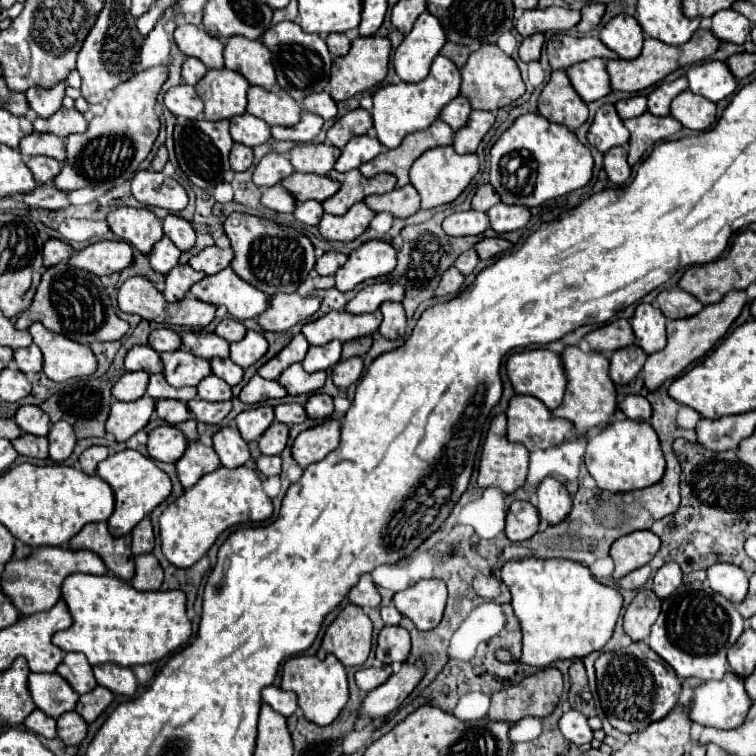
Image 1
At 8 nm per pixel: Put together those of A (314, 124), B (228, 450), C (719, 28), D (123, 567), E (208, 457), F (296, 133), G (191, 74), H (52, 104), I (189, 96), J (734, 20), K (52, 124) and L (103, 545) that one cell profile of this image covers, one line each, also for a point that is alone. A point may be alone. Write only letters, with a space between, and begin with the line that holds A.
A F
B
C J
D L
E
G
H
I
K

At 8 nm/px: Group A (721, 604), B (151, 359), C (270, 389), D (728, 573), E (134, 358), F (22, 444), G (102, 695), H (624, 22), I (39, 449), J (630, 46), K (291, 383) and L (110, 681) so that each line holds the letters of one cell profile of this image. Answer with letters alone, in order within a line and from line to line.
A
B E
C
D
F I
G
H J
K
L

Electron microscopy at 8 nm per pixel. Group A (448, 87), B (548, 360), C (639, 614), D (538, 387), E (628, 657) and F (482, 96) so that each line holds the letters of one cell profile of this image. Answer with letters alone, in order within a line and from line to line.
A
B D
C
E
F

